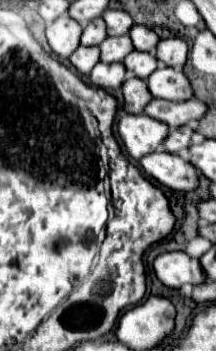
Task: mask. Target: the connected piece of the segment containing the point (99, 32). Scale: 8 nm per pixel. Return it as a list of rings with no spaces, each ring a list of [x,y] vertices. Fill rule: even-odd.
[[[97,18],[93,22],[89,22],[83,30],[83,36],[81,36],[81,44],[83,46],[99,46],[101,40],[107,38],[107,32],[105,32],[105,20],[103,18]]]

